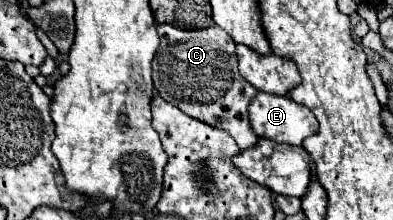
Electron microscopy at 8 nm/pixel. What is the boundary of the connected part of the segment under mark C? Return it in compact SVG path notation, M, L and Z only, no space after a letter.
M158 24L158 36L160 36L160 46L152 60L152 78L154 78L154 86L158 94L166 102L178 106L188 116L230 132L230 136L236 140L240 150L252 148L258 136L252 132L252 126L248 120L248 104L252 96L256 96L256 88L252 88L252 84L248 84L238 72L236 42L218 26L210 26L202 30L180 30L180 28L174 28L172 24Z

